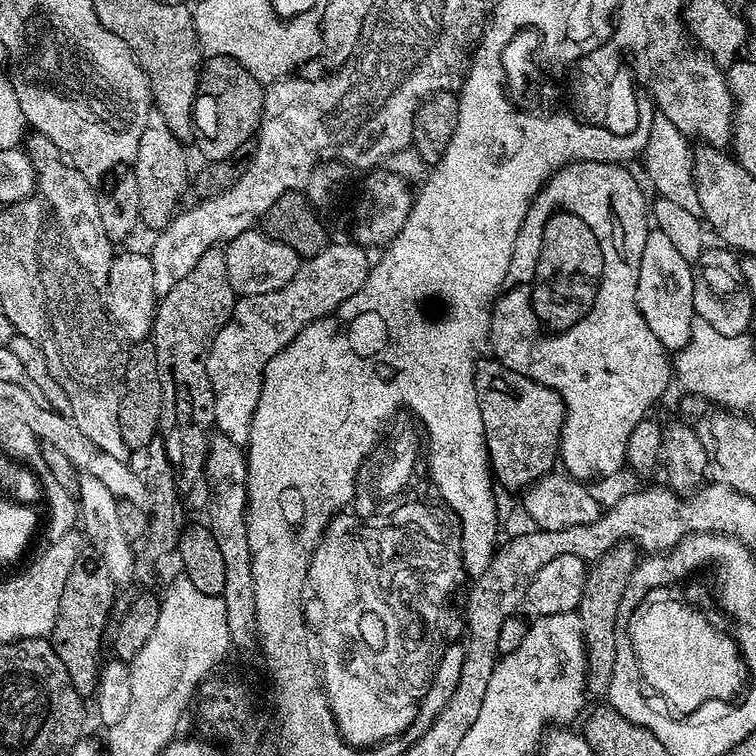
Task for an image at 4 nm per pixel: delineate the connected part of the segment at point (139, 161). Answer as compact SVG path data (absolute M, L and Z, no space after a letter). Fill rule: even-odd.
M155 110L149 111L142 139L138 142L138 154L134 161L134 171L138 178L138 202L140 203L140 224L159 230L165 228L181 207L180 199L190 188L190 168L185 145L166 126L166 118Z

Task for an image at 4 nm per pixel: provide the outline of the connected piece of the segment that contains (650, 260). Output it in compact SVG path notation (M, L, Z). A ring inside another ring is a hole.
M658 230L649 231L646 238L646 246L642 246L642 262L638 266L638 286L636 287L636 305L654 338L662 342L666 350L679 350L688 345L690 330L694 319L694 282L697 277L694 275L693 265L674 247L674 242L666 238Z

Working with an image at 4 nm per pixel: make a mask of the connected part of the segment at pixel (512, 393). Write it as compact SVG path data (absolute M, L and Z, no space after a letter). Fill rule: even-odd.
M495 358L481 359L475 365L472 381L478 394L478 410L482 412L482 426L484 427L484 444L488 448L488 462L495 483L499 487L501 484L502 487L519 493L557 467L560 435L564 425L562 398L554 390L510 370Z

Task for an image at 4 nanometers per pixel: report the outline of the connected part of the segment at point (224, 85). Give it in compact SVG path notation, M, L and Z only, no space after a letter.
M209 56L201 63L200 81L196 87L192 111L192 127L198 140L200 136L200 152L205 161L230 158L238 150L238 146L253 139L260 131L260 119L264 113L264 89L265 85L257 81L246 66L230 57Z

